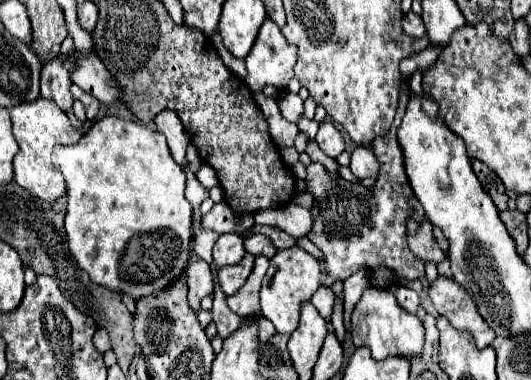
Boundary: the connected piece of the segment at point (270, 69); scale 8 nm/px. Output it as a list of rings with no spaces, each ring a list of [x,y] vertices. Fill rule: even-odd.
[[[267,17],[251,53],[245,57],[245,63],[245,83],[253,93],[263,91],[267,85],[285,91],[289,81],[295,77],[293,67],[297,63],[297,49],[285,41],[281,29]]]

